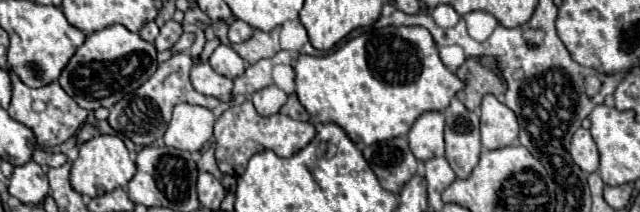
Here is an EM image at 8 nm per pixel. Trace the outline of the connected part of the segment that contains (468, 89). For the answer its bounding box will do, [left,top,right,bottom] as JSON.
[456,59,506,111]

